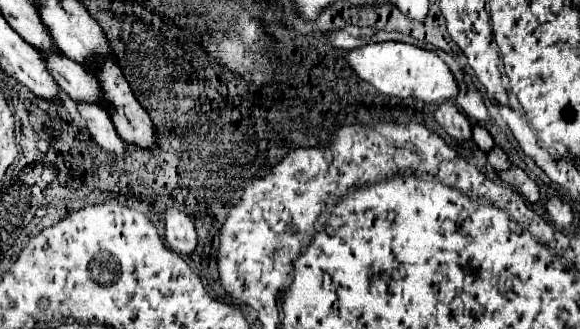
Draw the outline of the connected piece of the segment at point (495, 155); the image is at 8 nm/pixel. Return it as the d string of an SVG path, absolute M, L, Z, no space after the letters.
M496 145L496 149L490 149L490 153L486 153L486 157L488 157L488 163L490 163L496 171L506 171L506 169L512 167L508 155L506 155L498 145Z

